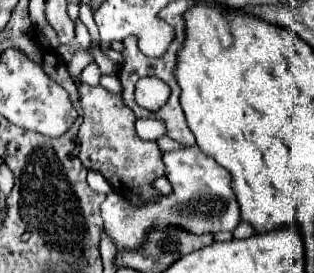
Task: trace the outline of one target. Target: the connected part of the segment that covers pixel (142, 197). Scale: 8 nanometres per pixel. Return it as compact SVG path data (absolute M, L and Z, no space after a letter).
M80 86L80 104L84 108L84 122L78 132L80 140L80 160L88 170L100 172L130 204L142 206L146 202L156 202L160 192L152 186L158 176L164 176L166 166L162 162L162 152L156 142L142 140L136 130L134 112L122 102L122 96L108 92L102 86Z

